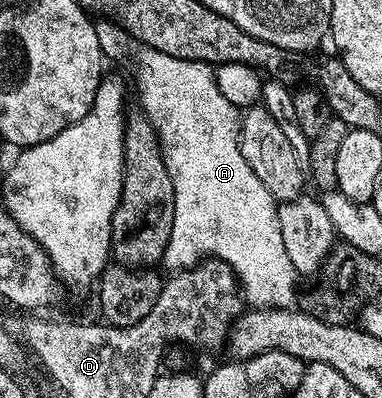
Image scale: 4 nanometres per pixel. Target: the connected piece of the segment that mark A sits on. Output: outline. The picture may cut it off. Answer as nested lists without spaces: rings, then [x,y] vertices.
[[[101,17],[95,25],[102,56],[133,55],[137,89],[141,93],[140,110],[157,131],[161,156],[167,165],[167,173],[171,173],[171,185],[175,185],[175,221],[171,221],[171,241],[167,241],[164,266],[176,273],[196,267],[206,257],[212,257],[227,264],[237,276],[246,304],[292,308],[299,299],[299,274],[292,267],[283,245],[277,216],[279,203],[267,185],[255,177],[251,165],[247,165],[247,157],[243,157],[239,142],[242,112],[219,91],[214,68],[203,61],[187,61],[183,57],[171,57],[171,53],[159,53],[159,49],[152,49],[127,33],[116,20]]]

